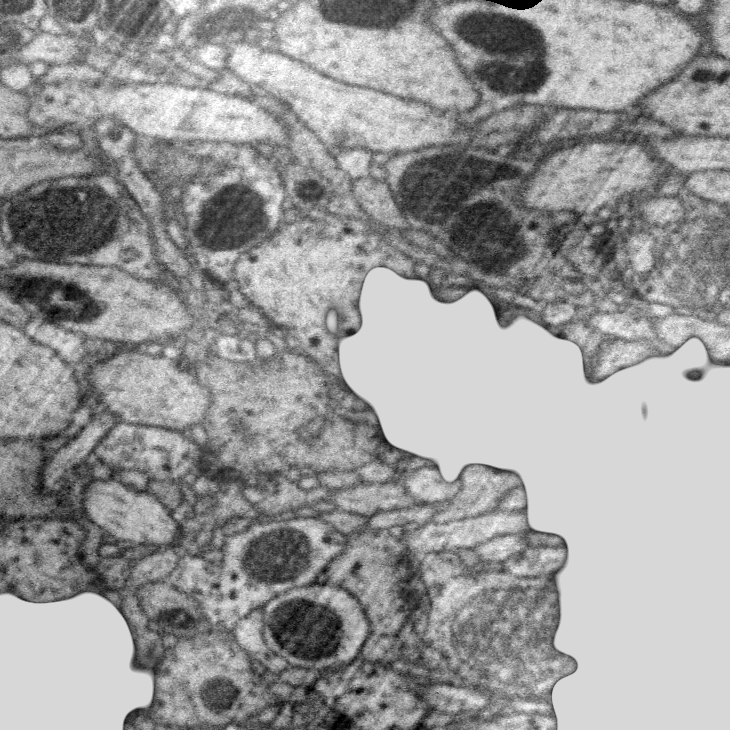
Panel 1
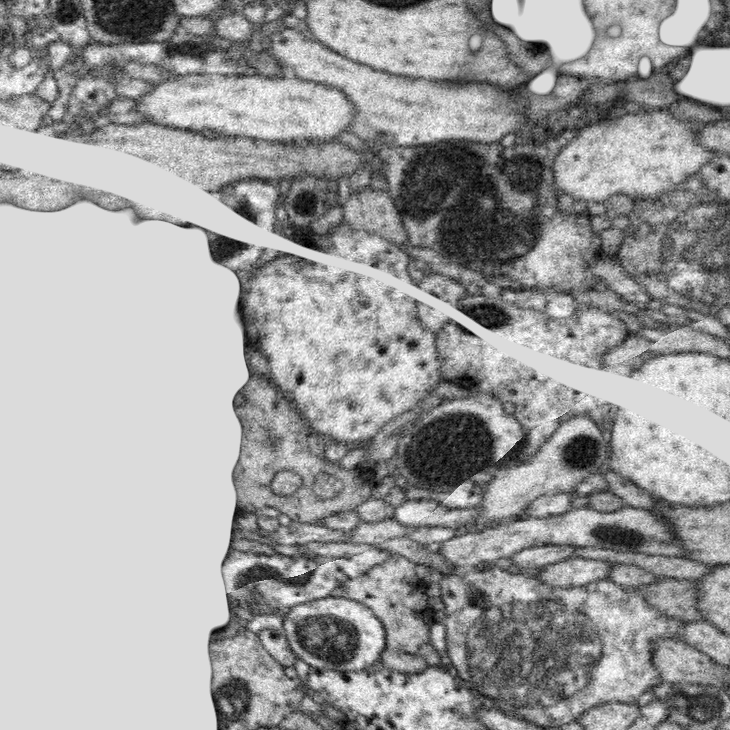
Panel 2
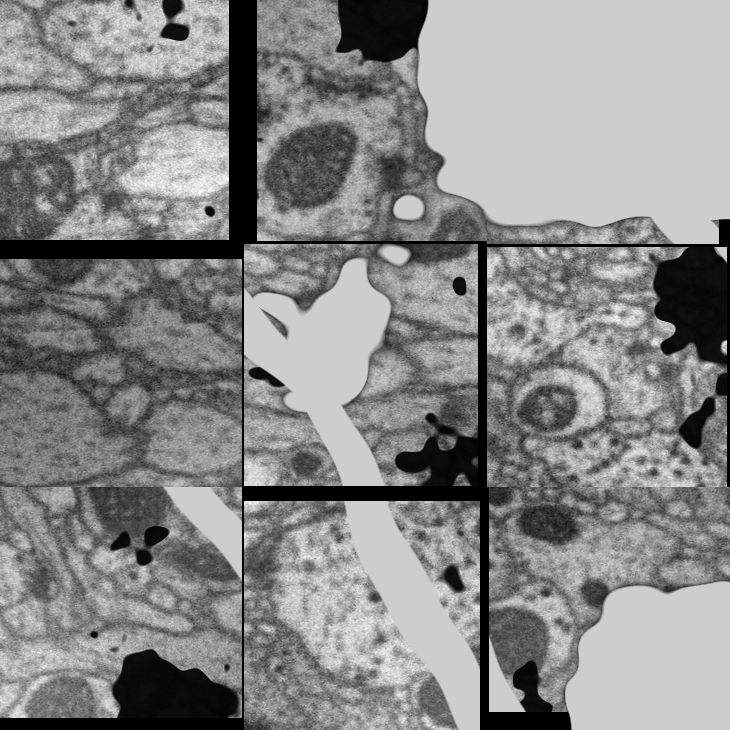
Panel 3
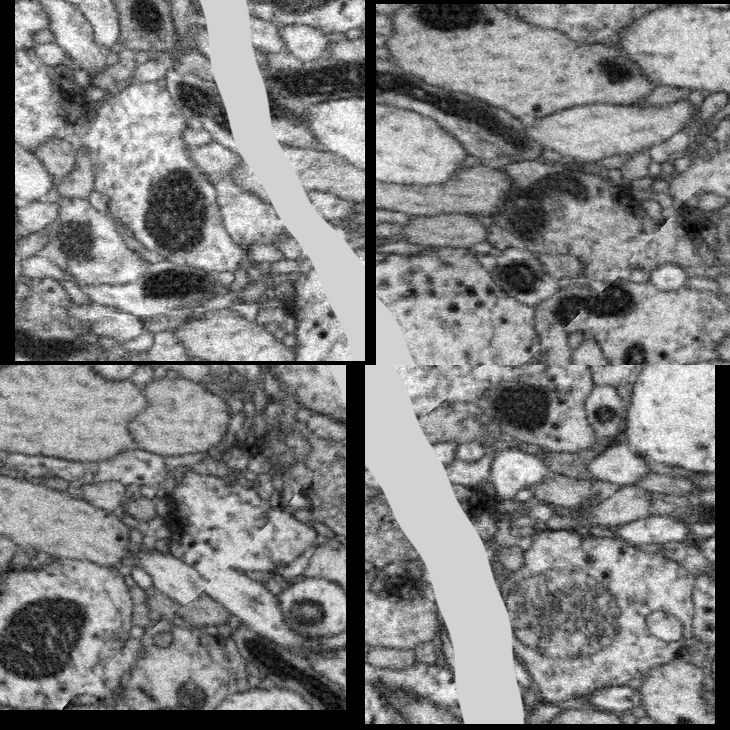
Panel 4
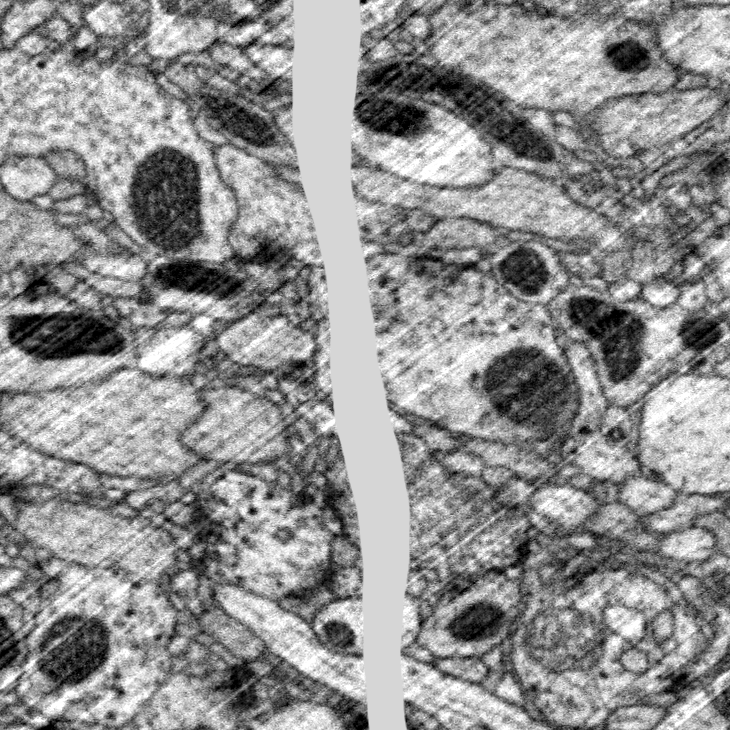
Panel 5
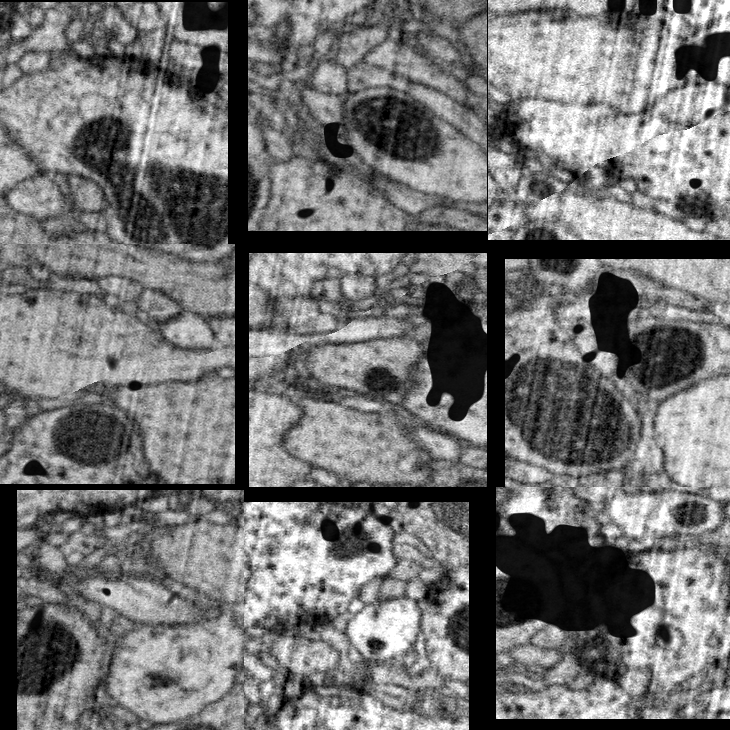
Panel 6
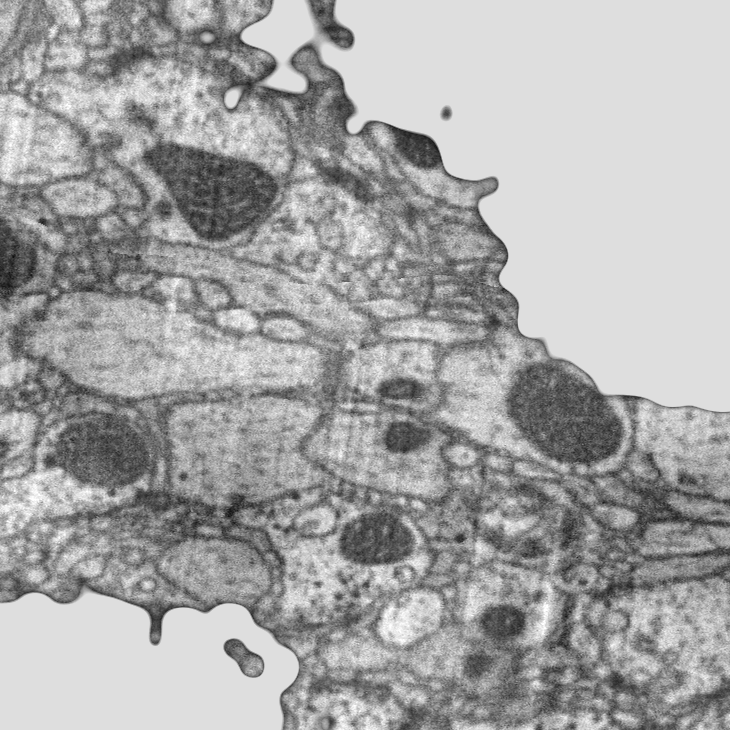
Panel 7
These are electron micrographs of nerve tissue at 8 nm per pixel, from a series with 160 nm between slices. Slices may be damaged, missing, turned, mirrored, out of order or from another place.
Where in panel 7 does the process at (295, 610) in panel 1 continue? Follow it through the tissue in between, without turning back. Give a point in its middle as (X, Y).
(405, 619)

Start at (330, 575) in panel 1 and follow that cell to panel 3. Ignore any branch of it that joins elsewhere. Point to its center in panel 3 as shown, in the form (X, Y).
(610, 353)

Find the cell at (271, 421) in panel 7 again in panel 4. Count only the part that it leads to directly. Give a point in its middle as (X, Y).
(45, 405)

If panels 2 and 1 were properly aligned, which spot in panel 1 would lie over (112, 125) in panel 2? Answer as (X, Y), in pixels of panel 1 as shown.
(122, 133)

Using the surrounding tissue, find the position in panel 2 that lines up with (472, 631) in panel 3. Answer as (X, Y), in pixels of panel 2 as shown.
(438, 409)

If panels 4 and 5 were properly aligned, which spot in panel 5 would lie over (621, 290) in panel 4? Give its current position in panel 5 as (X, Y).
(596, 307)

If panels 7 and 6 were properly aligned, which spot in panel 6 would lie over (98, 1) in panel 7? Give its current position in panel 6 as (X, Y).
(78, 12)

